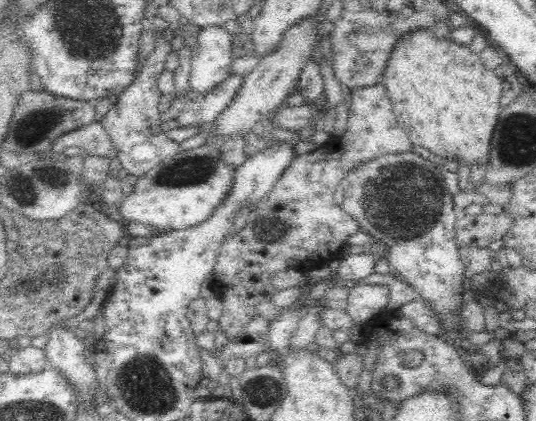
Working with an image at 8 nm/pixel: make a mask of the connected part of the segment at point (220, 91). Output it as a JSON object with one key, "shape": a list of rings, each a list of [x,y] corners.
{"shape":[[[226,76],[212,89],[199,92],[191,89],[184,95],[173,94],[170,106],[160,113],[163,131],[189,125],[207,125],[213,122],[218,112],[235,96],[243,77]]]}

